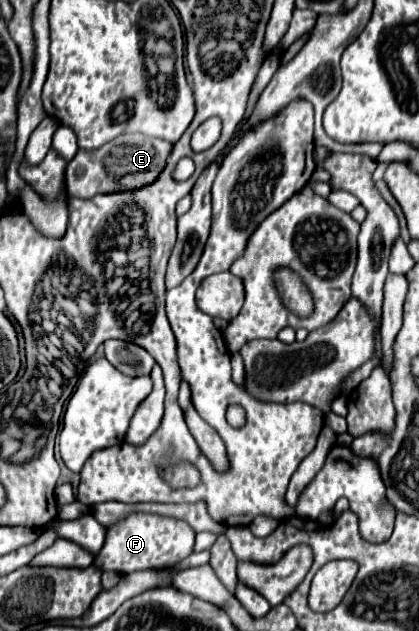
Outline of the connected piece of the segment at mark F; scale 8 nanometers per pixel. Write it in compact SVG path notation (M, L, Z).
M130 513L114 525L106 527L106 537L102 549L94 555L94 563L100 571L130 573L154 567L156 563L178 565L194 551L194 529L180 519L150 515L150 513Z

